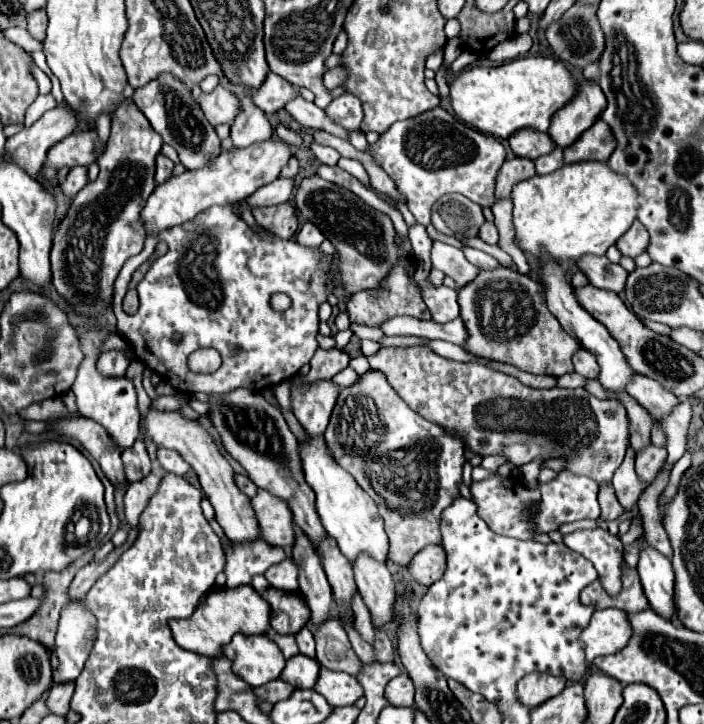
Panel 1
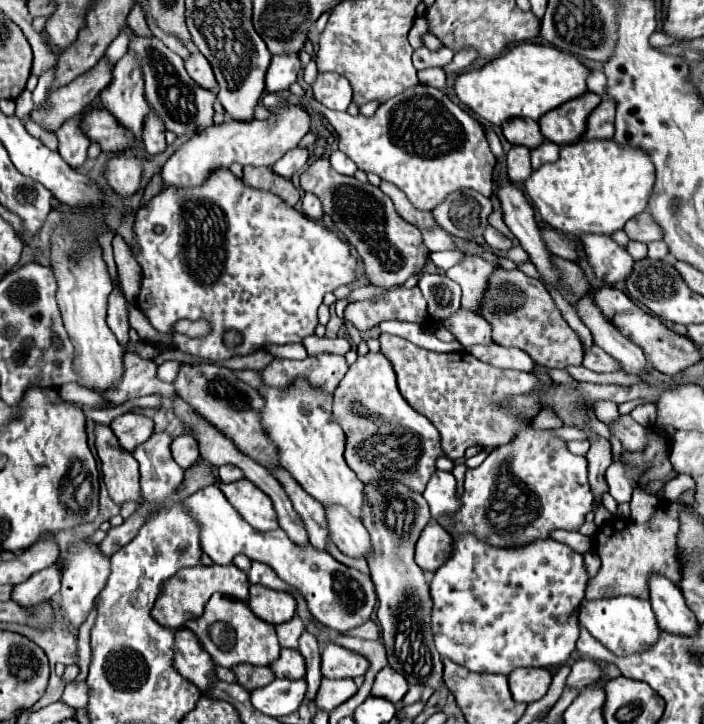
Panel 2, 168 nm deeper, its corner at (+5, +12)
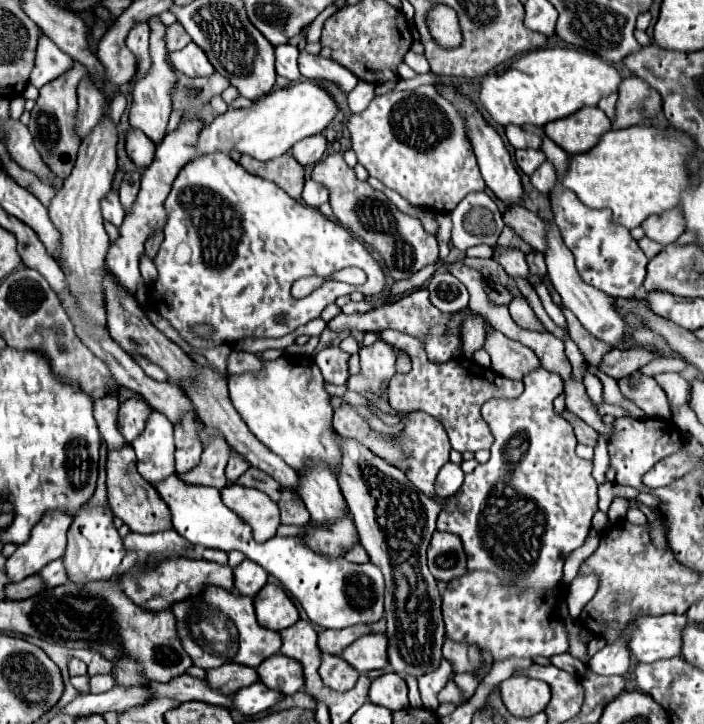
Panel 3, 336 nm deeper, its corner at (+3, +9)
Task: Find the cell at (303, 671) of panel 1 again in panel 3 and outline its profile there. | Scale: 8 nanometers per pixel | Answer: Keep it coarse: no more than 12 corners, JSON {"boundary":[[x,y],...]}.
{"boundary":[[280,653],[256,671],[266,687],[292,695],[304,687],[302,663]]}

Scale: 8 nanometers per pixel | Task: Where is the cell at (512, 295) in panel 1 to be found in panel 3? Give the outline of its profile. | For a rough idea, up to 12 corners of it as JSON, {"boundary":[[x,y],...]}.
{"boundary":[[542,253],[526,255],[530,267],[528,281],[532,287],[540,285],[546,275]]}

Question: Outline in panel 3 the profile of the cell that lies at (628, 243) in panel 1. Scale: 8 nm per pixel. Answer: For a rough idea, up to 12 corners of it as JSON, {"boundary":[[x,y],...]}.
{"boundary":[[678,209],[642,223],[648,239],[666,247],[684,233]]}

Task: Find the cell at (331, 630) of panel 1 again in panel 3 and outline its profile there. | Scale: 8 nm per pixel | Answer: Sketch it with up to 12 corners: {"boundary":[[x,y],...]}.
{"boundary":[[244,559],[234,569],[234,587],[254,597],[268,573]]}

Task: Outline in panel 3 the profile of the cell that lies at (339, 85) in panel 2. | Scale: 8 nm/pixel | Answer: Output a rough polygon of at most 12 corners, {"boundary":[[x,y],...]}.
{"boundary":[[300,55],[300,73],[330,81],[348,95],[358,83],[346,67],[320,55]]}

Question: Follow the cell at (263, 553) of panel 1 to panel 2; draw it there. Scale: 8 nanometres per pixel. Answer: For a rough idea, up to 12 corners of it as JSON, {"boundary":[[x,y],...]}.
{"boundary":[[206,486],[184,504],[216,564],[270,564],[320,624],[370,620],[368,574],[282,528],[256,532]]}

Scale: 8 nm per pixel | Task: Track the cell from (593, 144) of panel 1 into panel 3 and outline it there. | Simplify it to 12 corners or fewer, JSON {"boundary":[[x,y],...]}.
{"boundary":[[638,77],[622,79],[612,129],[652,121],[662,99]]}

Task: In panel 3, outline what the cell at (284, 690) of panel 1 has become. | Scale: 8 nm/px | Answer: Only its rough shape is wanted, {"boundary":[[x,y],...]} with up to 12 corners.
{"boundary":[[224,663],[206,679],[224,695],[260,681],[254,667]]}

